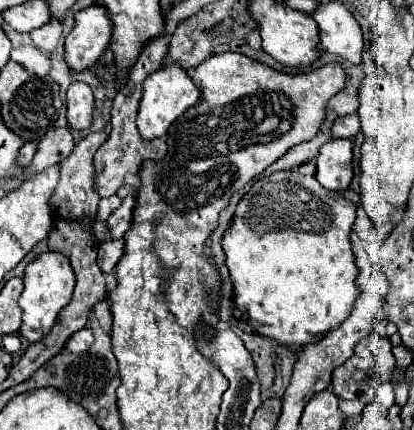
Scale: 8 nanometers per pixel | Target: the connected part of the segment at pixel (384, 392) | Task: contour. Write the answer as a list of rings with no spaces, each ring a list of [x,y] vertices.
[[[387,380],[387,382],[383,382],[383,384],[379,384],[379,388],[377,388],[377,402],[381,402],[381,406],[385,406],[385,408],[391,408],[395,402],[395,394],[393,394],[393,382],[391,380]]]

